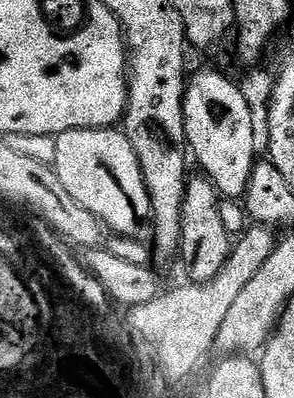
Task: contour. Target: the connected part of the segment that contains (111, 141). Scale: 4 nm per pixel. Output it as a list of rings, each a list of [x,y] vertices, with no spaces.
[[[91,127],[90,129],[74,129],[56,136],[58,153],[56,154],[56,175],[66,185],[66,193],[78,201],[90,213],[94,213],[109,232],[136,240],[147,240],[152,234],[152,206],[150,193],[146,189],[146,181],[142,177],[142,169],[130,141],[123,130],[107,127]]]

